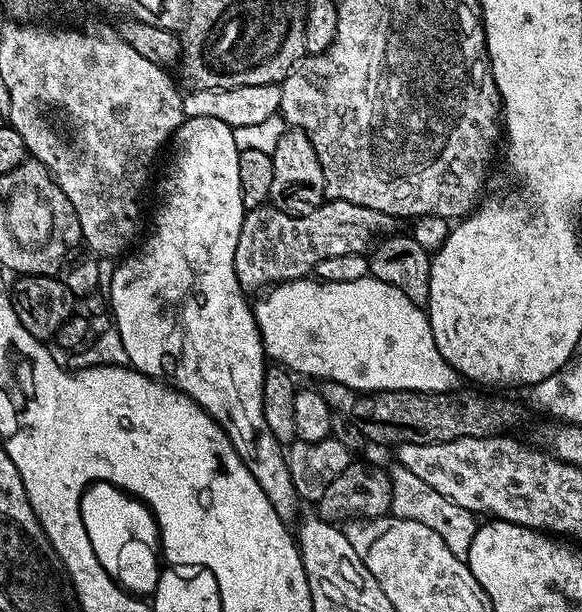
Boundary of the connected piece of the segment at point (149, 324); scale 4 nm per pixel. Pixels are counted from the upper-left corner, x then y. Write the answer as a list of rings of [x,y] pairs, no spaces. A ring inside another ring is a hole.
[[[189,116],[175,131],[173,148],[174,144],[175,153],[172,154],[171,160],[175,165],[168,170],[167,181],[163,184],[164,196],[163,201],[159,204],[159,209],[155,212],[155,229],[152,230],[151,237],[144,242],[143,249],[136,256],[128,255],[123,258],[128,258],[128,260],[120,259],[118,261],[120,264],[116,266],[115,273],[111,276],[111,312],[115,315],[113,327],[120,332],[121,339],[125,344],[125,351],[128,354],[128,365],[130,367],[145,373],[147,376],[162,378],[166,383],[178,388],[185,395],[193,397],[223,427],[225,434],[233,442],[233,448],[237,450],[241,462],[245,462],[245,466],[249,466],[249,474],[253,474],[253,478],[257,478],[261,490],[265,490],[265,498],[269,498],[273,510],[277,510],[279,517],[288,526],[291,526],[300,519],[299,507],[301,507],[301,501],[297,490],[293,486],[293,478],[289,474],[287,452],[284,445],[280,444],[279,439],[273,434],[273,430],[269,430],[269,422],[265,422],[263,383],[269,367],[269,357],[263,350],[263,339],[255,321],[255,309],[249,303],[249,300],[247,304],[248,293],[240,286],[237,270],[235,269],[237,238],[241,234],[241,226],[245,215],[243,199],[241,198],[241,174],[237,171],[240,150],[235,141],[235,129],[225,122],[217,122],[217,118],[193,118]]]

